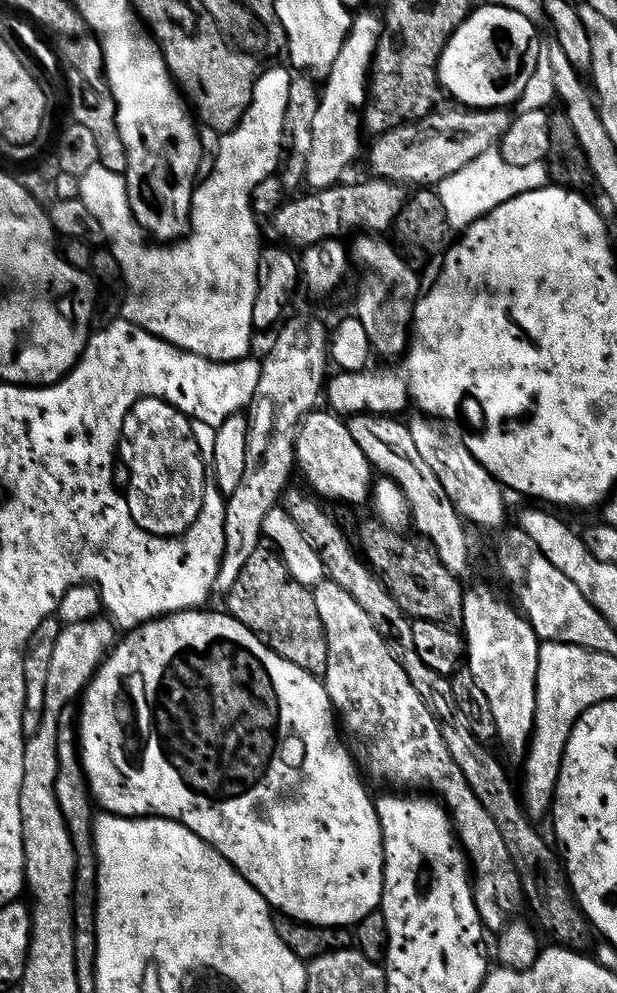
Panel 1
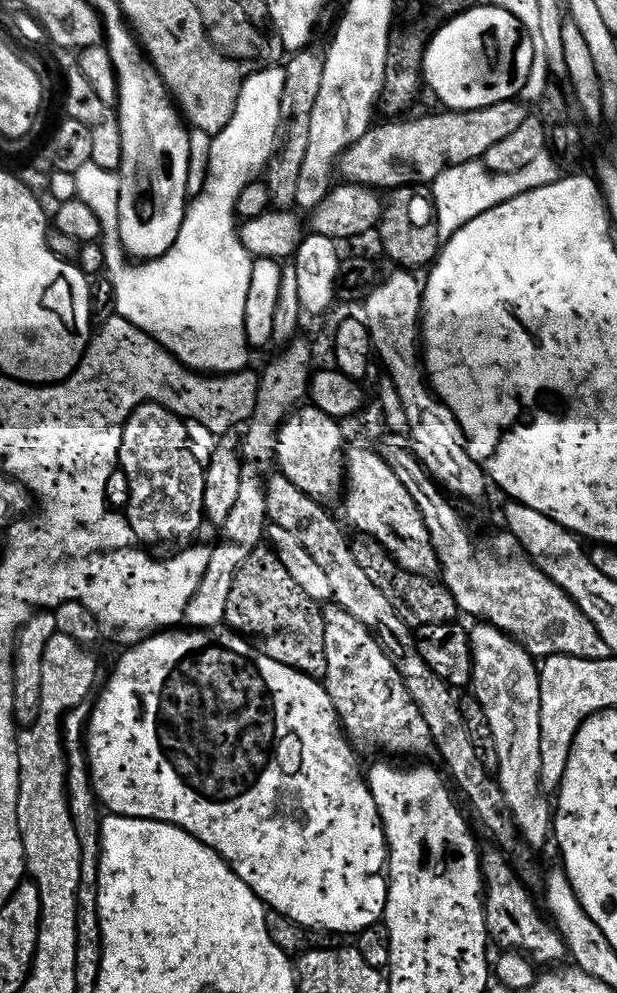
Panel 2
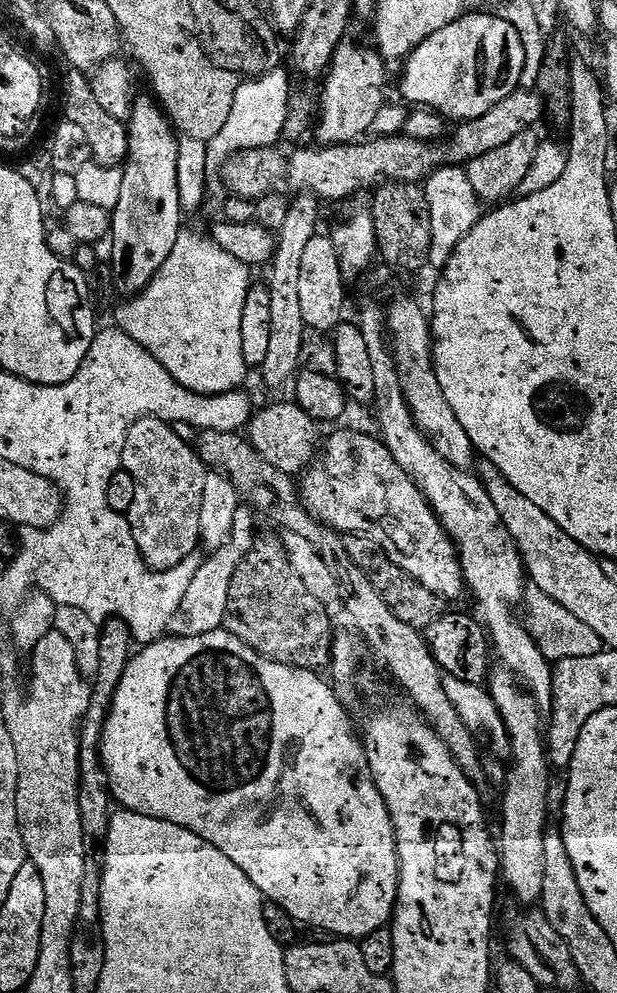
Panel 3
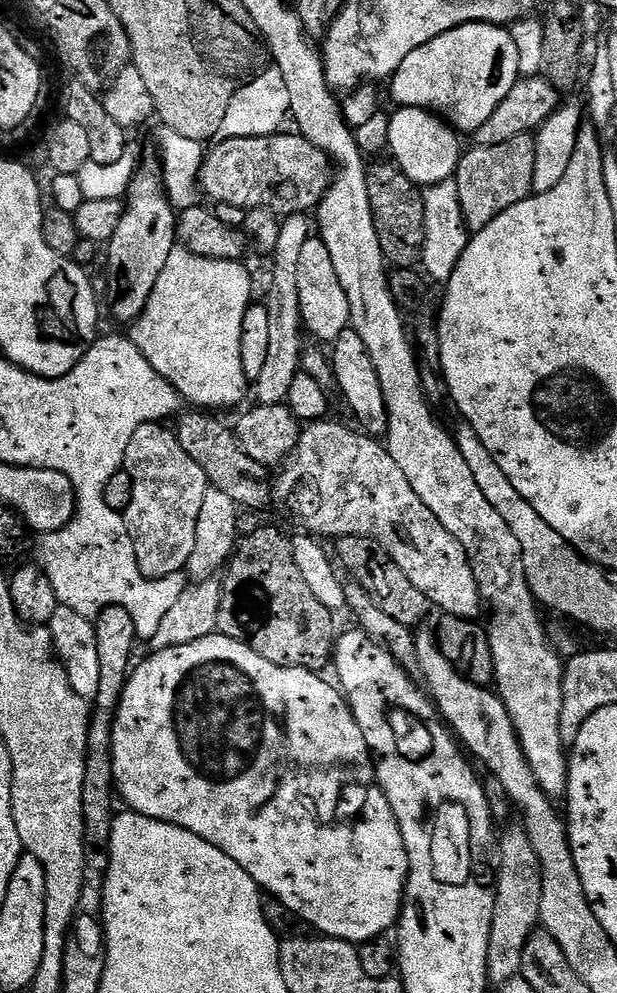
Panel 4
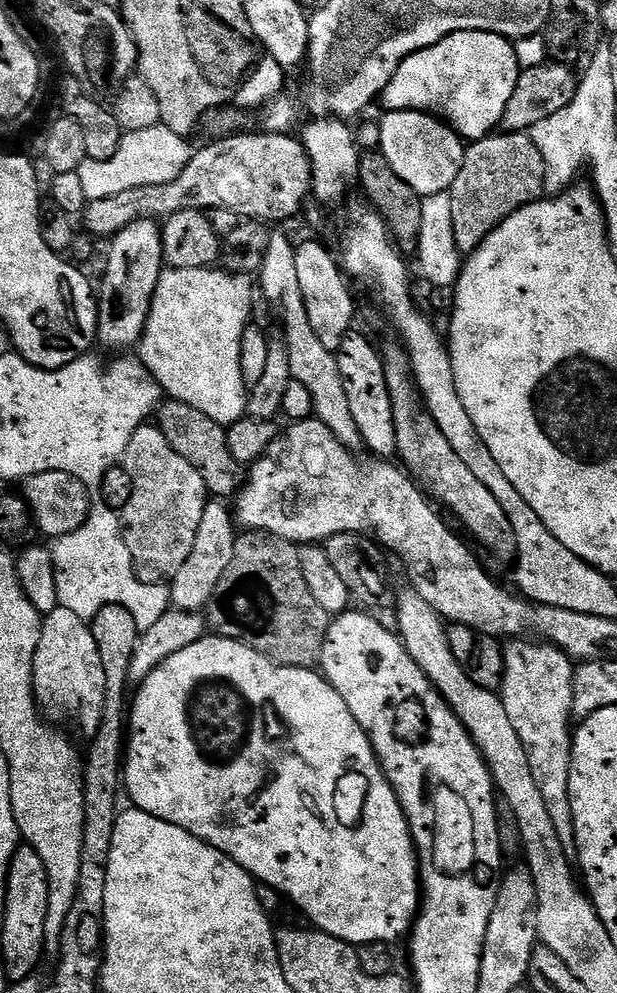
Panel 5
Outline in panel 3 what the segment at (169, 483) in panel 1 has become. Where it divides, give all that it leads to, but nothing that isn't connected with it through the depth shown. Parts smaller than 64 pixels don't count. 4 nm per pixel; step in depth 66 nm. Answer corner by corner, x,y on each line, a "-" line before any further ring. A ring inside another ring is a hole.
147,416
134,422
126,434
122,468
134,478
134,504
127,518
146,566
153,572
165,572
176,568
186,557
197,555
201,547
202,489
209,474
199,451
179,437
173,425

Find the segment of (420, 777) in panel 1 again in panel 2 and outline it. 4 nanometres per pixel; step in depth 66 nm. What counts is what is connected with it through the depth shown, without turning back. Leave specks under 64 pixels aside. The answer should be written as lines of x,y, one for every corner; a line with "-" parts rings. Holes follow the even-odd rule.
335,602
324,608
324,624
326,674
322,683
340,715
345,733
357,745
369,744
400,756
424,756
428,751
432,752
434,743
430,726
422,718
410,690
406,690
402,674
398,674
387,650
372,631
-
485,847
480,857
480,868
484,871
484,921
489,937
500,936
505,949
523,952
537,966
559,965
563,961
560,959
569,955
566,941
542,908
540,913
539,906
532,901
533,893
521,880
511,859
499,847
491,847

